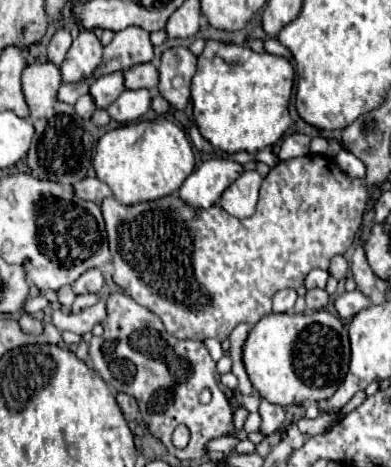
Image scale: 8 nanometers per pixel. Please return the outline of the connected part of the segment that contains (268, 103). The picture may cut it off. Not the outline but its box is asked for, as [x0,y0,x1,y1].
[191,39,295,153]

